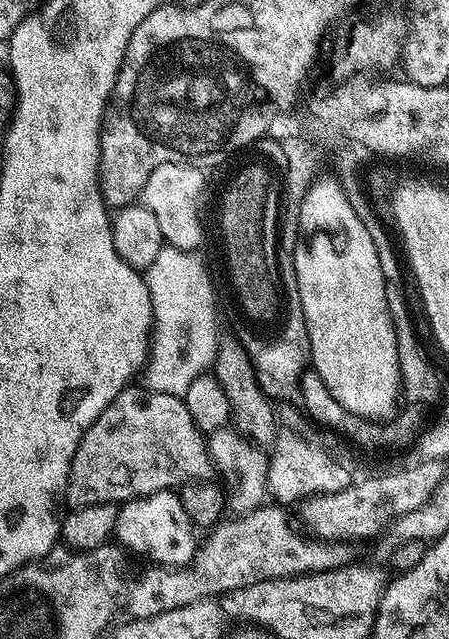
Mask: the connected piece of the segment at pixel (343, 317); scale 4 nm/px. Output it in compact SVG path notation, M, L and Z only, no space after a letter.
M332 177L311 182L304 200L300 202L298 218L298 240L290 263L297 273L298 296L309 333L311 368L325 381L342 407L363 417L385 418L397 408L396 399L398 401L401 396L401 388L395 327L387 309L386 283L374 240L364 219L358 217L348 202L348 189Z

